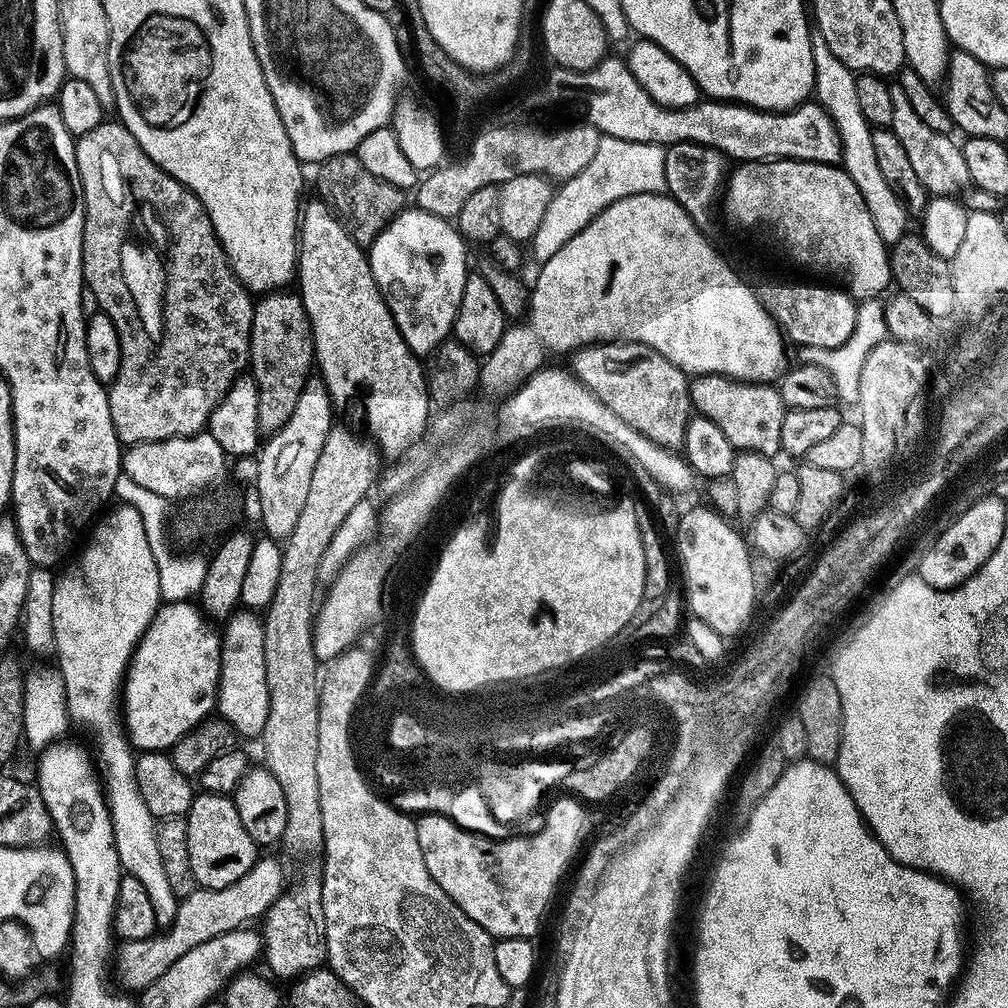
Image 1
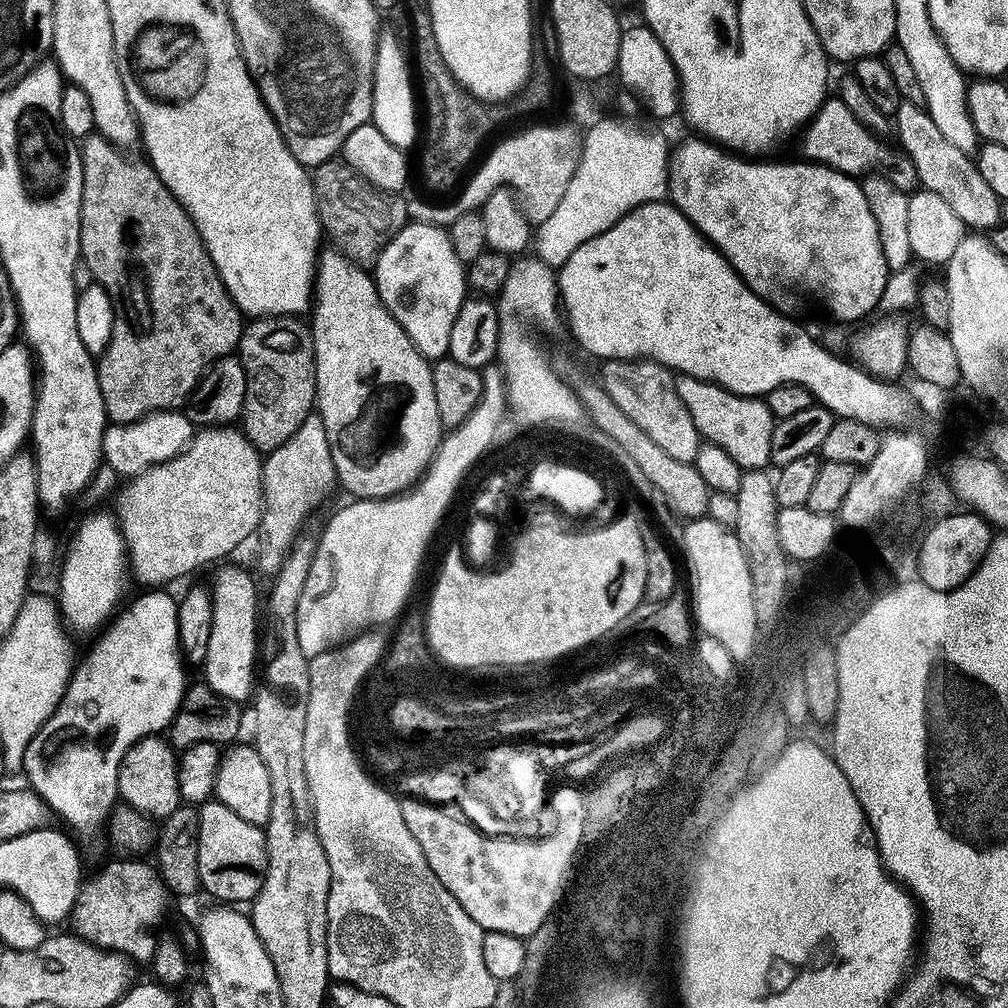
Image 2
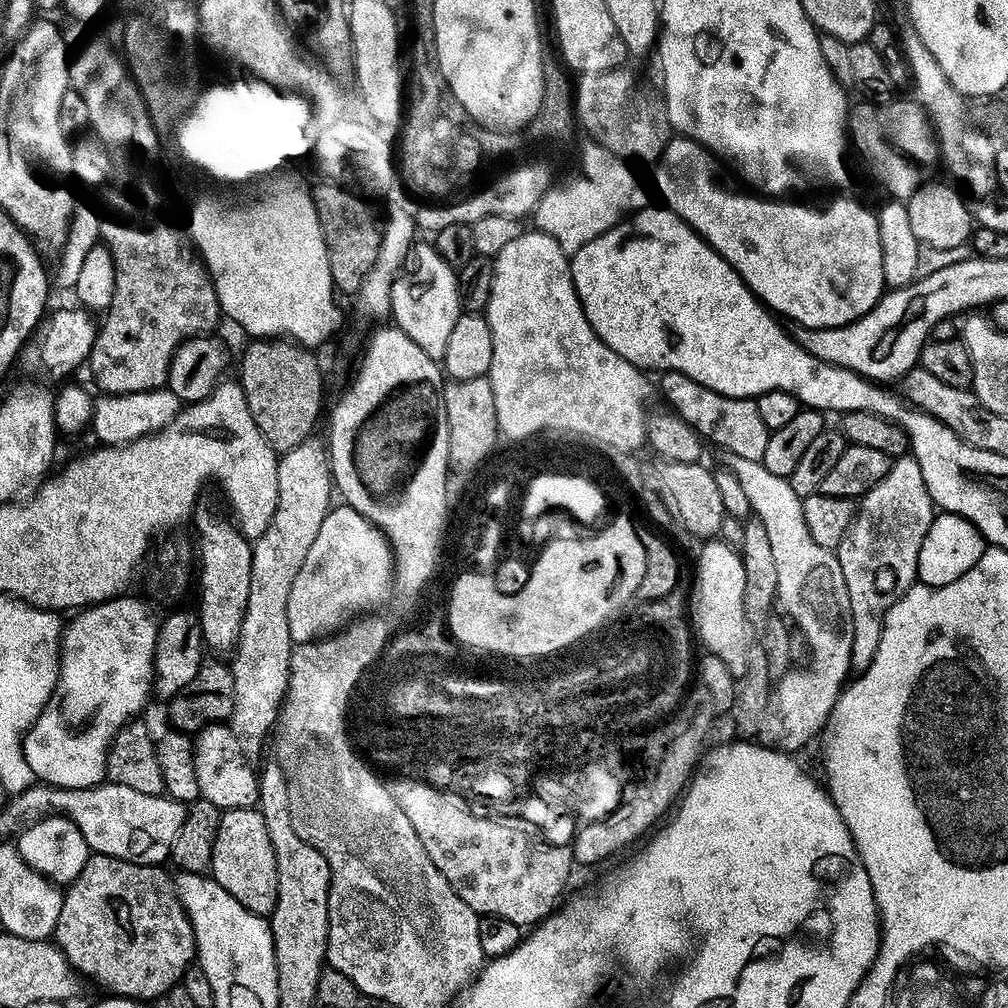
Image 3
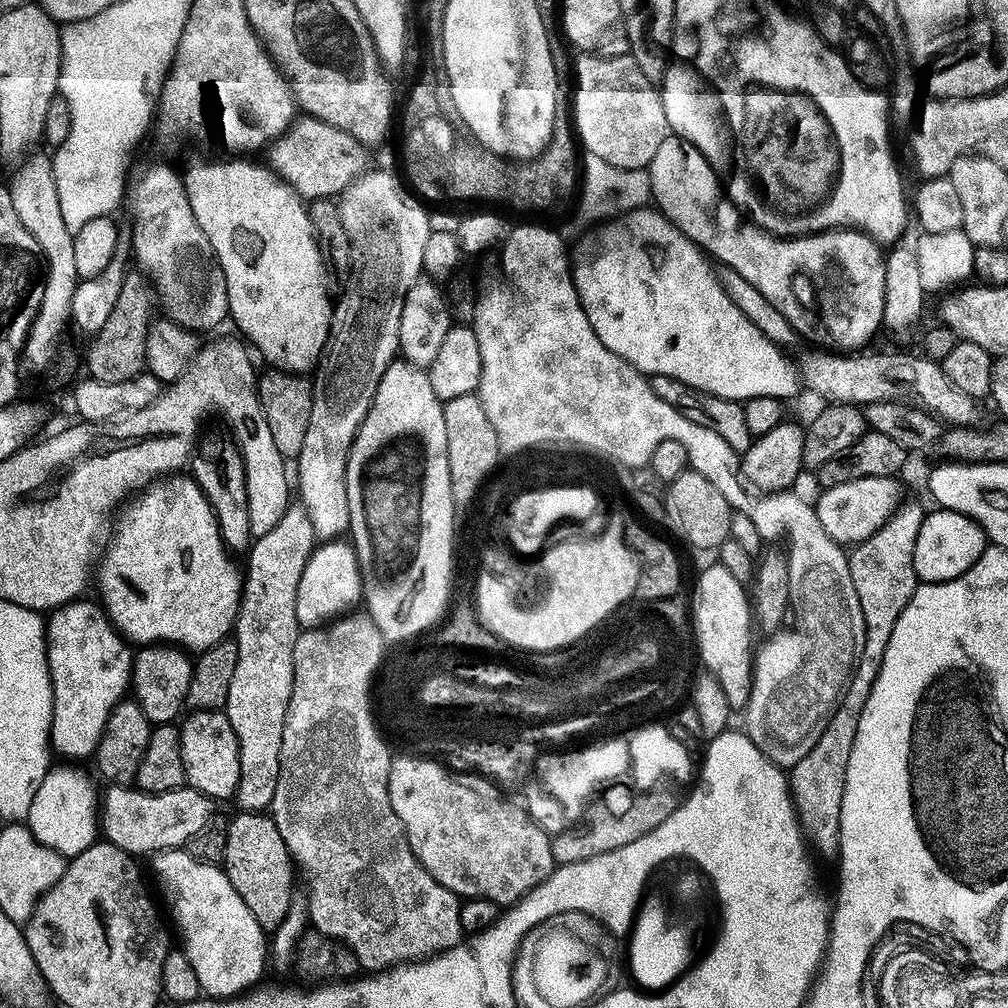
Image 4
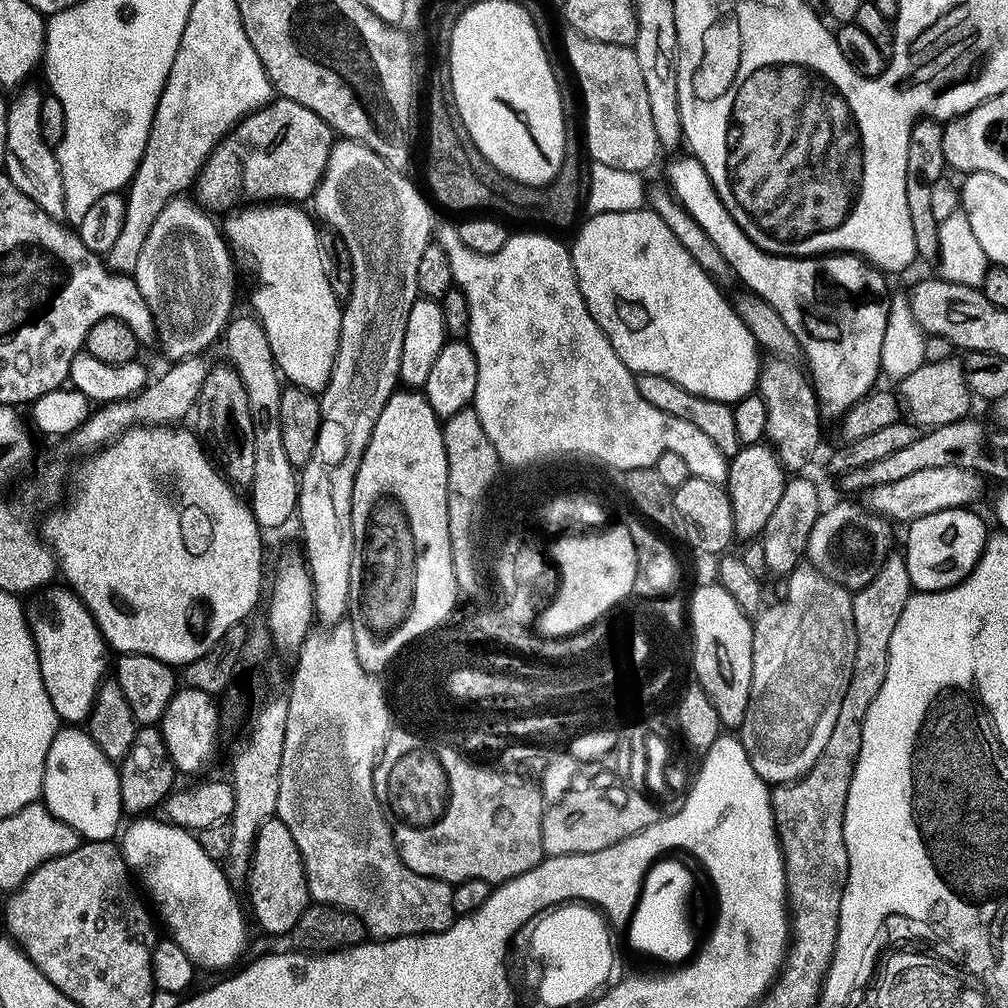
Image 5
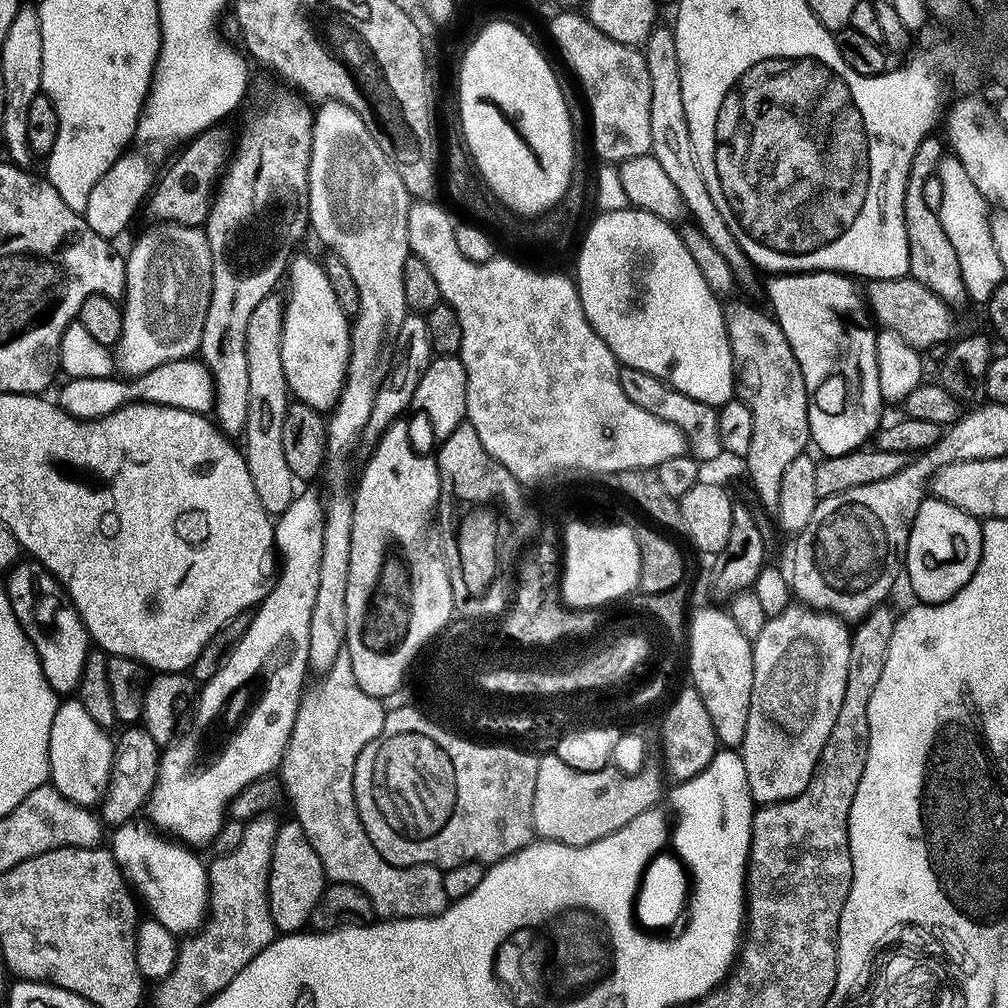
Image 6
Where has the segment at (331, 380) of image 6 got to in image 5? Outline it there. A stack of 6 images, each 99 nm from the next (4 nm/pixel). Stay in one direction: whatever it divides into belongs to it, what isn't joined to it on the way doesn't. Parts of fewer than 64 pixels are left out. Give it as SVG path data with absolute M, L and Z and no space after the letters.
M268 202L263 206L244 206L233 211L227 217L228 221L223 221L222 231L229 245L237 253L240 251L244 256L252 256L257 288L252 292L251 311L266 330L266 340L270 342L270 350L274 354L281 377L289 385L319 394L328 385L338 354L342 304L337 300L334 290L330 290L330 282L326 278L324 269L326 256L320 250L317 221L311 215L308 217L300 208L303 207L292 202Z

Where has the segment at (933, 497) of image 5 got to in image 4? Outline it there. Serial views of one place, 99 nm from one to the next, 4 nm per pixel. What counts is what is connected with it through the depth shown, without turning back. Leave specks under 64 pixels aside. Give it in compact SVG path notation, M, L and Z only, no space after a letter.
M868 476L823 489L814 507L826 534L841 546L854 546L876 533L899 508L902 497L898 481L893 476Z

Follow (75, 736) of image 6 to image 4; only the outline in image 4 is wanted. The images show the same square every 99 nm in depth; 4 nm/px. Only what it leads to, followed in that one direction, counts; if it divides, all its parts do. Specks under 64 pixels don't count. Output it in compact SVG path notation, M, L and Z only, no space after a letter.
M64 766L68 768L49 767L46 778L42 778L42 786L38 786L38 794L34 794L34 802L30 802L26 827L50 850L58 855L71 858L82 854L91 844L98 840L98 792L92 780L80 766Z

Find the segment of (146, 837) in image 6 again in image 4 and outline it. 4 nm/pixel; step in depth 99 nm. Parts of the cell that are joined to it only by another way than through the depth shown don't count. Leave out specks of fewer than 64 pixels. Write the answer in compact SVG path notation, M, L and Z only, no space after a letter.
M184 848L157 852L151 857L150 863L165 898L172 900L172 916L184 931L182 951L190 958L194 974L198 974L201 993L208 998L231 998L257 987L261 983L260 975L264 972L264 964L266 968L266 957L270 952L266 932L254 914L250 914L246 902L238 898L238 890L230 886L230 878L226 878L223 867L197 860L191 851Z

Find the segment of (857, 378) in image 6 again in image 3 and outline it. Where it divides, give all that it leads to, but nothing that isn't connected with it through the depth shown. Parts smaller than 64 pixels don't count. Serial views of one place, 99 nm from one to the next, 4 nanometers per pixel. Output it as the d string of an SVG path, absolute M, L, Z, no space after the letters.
M673 135L668 145L662 150L660 157L655 161L656 167L656 188L660 191L663 203L674 214L678 214L692 227L694 231L703 238L706 243L717 252L725 262L734 269L740 277L744 279L744 285L755 294L757 300L763 302L773 313L781 317L789 316L793 325L800 325L808 328L832 328L842 327L858 319L862 319L871 310L886 292L884 275L882 274L882 242L878 238L878 222L876 212L868 209L866 205L859 204L856 200L851 200L844 194L836 194L833 200L825 202L821 208L815 208L812 204L795 204L792 198L769 198L763 194L753 194L751 191L739 192L736 188L731 188L726 181L720 177L720 168L717 157L709 152L702 144L683 135Z

